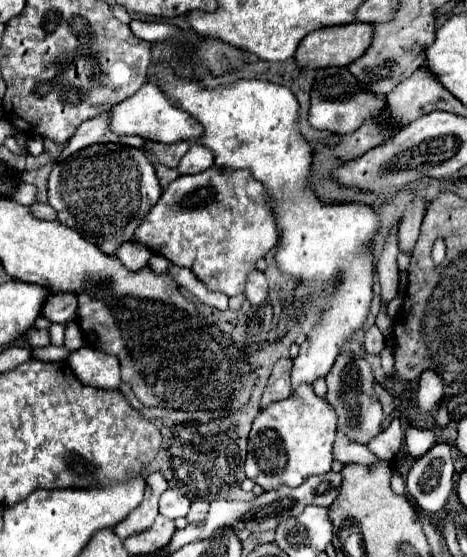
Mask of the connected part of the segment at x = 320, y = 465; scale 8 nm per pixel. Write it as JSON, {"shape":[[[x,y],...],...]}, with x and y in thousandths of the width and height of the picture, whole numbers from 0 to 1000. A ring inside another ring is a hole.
{"shape":[[[645,689],[619,715],[580,722],[555,740],[542,758],[529,797],[529,858],[555,869],[563,880],[597,873],[640,873],[670,851],[696,851],[709,840],[709,801],[717,790],[722,743],[692,715],[670,704],[666,689]]]}

